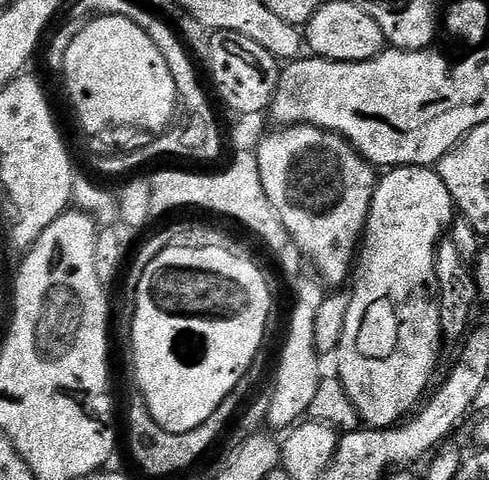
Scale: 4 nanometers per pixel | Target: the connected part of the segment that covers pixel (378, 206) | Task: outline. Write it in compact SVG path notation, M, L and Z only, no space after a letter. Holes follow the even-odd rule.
M402 165L402 166L399 166L399 168L397 168L397 169L396 169L396 170L395 170L395 172L392 172L392 171L388 171L388 172L385 172L385 173L388 173L388 174L386 174L386 175L385 175L385 177L384 177L384 174L383 174L383 176L381 176L381 177L380 177L380 178L379 178L379 180L377 180L377 183L376 183L376 190L375 190L375 191L374 191L374 195L373 195L373 196L372 196L372 211L371 211L371 213L369 213L369 215L368 215L368 222L367 222L367 223L365 223L365 225L364 225L364 236L363 236L363 238L362 238L362 244L361 244L361 245L360 245L360 246L359 246L359 249L358 249L358 260L357 260L357 261L356 261L356 262L355 262L355 265L354 265L354 280L353 280L353 281L352 281L352 282L351 282L351 285L352 285L352 284L353 284L353 285L352 285L352 289L351 289L351 288L350 288L350 296L349 296L349 299L348 299L348 306L347 306L347 307L346 307L346 323L342 323L342 335L341 335L341 336L340 336L340 343L339 343L339 345L337 345L337 346L336 346L336 348L335 348L335 350L334 350L334 358L335 358L335 357L336 357L336 365L337 365L337 367L338 367L338 368L340 368L340 370L338 370L338 376L339 376L339 379L340 379L340 382L341 382L341 383L343 383L343 385L344 385L344 390L345 390L345 391L346 391L346 395L348 395L348 396L349 396L349 397L350 397L350 399L351 399L351 400L352 400L352 403L353 403L353 405L354 405L354 407L355 407L355 408L356 408L356 411L357 411L357 413L358 413L358 415L359 415L359 416L360 416L360 420L361 420L361 422L363 422L363 424L364 424L364 425L365 425L365 426L368 426L368 427L371 427L371 428L374 428L374 429L390 429L390 428L393 428L393 426L395 426L395 425L396 425L396 424L397 424L397 423L400 423L400 422L403 422L403 421L404 421L404 420L405 420L405 418L407 418L407 417L408 417L408 416L409 416L409 414L411 414L411 413L412 413L412 412L413 412L413 410L415 410L415 409L416 409L416 408L417 408L417 406L419 406L419 405L420 405L420 404L421 404L421 402L423 402L423 401L424 401L424 400L425 400L425 397L426 397L426 394L427 394L427 393L428 393L428 392L429 392L429 389L430 389L430 386L429 386L429 387L428 387L428 380L430 380L430 379L431 379L431 377L432 377L432 376L434 376L434 375L435 375L435 373L436 373L436 360L438 360L438 359L439 359L439 357L440 357L440 345L441 345L441 346L442 346L442 338L441 338L441 335L440 335L440 323L439 323L439 307L438 307L438 305L437 305L437 294L436 294L436 293L435 293L435 292L434 292L434 286L435 286L435 283L436 283L436 281L435 281L435 273L434 273L434 265L435 265L435 257L436 257L436 251L437 251L437 245L438 245L438 244L440 244L440 242L441 242L441 240L442 240L442 238L443 238L443 237L444 237L444 236L445 236L445 233L446 233L446 230L447 230L447 229L448 229L448 228L449 228L449 226L451 226L451 225L452 225L452 223L453 223L453 220L454 220L454 206L453 206L453 203L452 203L452 196L451 196L451 195L450 195L450 191L446 191L446 183L442 183L442 179L441 179L441 178L440 178L440 175L439 175L439 172L437 172L437 170L436 170L436 169L435 169L435 168L432 168L432 167L425 167L425 166L422 166L422 165ZM392 173L396 173L396 177L397 177L397 179L398 179L398 180L400 180L400 181L404 181L404 189L392 189L392 188L394 188L394 187L395 187L395 185L396 185L396 177L395 177L395 175L394 175L394 174L392 174ZM396 253L412 253L412 301L400 301L400 302L398 302L398 303L397 303L397 305L396 305L396 297L395 297L395 295L394 295L394 294L392 294L392 292L394 292L394 291L395 291L395 289L396 289L396 285L400 285L400 284L402 284L402 283L403 283L403 281L404 281L404 273L403 273L403 271L402 271L402 270L400 270L400 269L396 269L396 268L398 268L398 267L399 267L399 265L400 265L400 261L399 261L399 259L398 259L398 258L396 258Z

